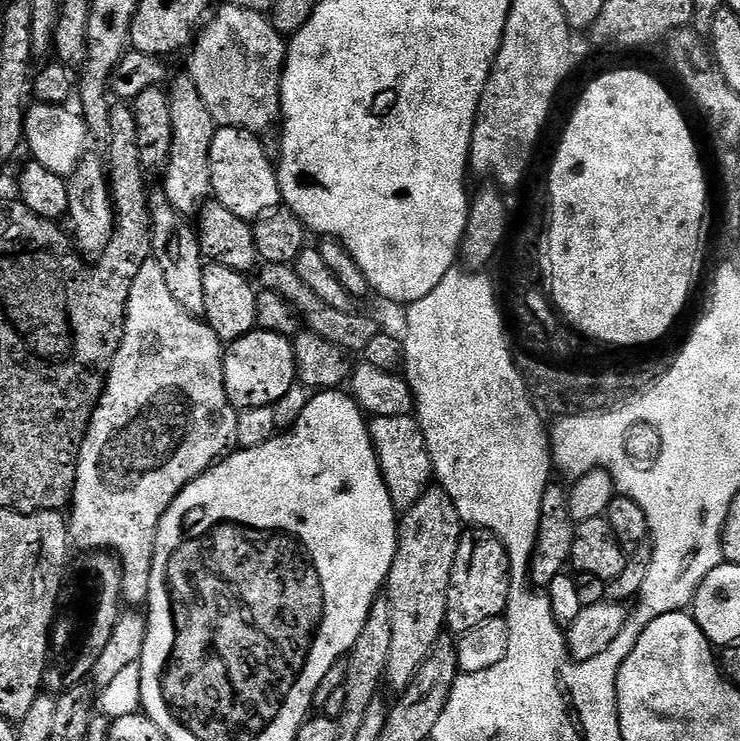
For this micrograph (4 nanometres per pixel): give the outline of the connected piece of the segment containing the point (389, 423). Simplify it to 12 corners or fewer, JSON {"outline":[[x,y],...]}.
{"outline":[[411,415],[374,416],[372,445],[397,510],[434,476]]}

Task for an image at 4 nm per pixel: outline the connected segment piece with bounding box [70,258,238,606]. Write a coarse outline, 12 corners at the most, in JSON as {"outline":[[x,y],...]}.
{"outline":[[156,259],[88,422],[75,547],[147,601],[176,495],[233,447],[225,345]]}

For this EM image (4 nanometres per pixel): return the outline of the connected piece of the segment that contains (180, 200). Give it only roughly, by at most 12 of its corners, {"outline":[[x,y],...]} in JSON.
{"outline":[[192,77],[167,93],[164,197],[192,218],[212,190],[216,119]]}

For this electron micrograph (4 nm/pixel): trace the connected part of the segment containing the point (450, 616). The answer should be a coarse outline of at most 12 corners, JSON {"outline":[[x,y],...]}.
{"outline":[[493,532],[458,542],[446,624],[456,634],[508,604],[508,556]]}

